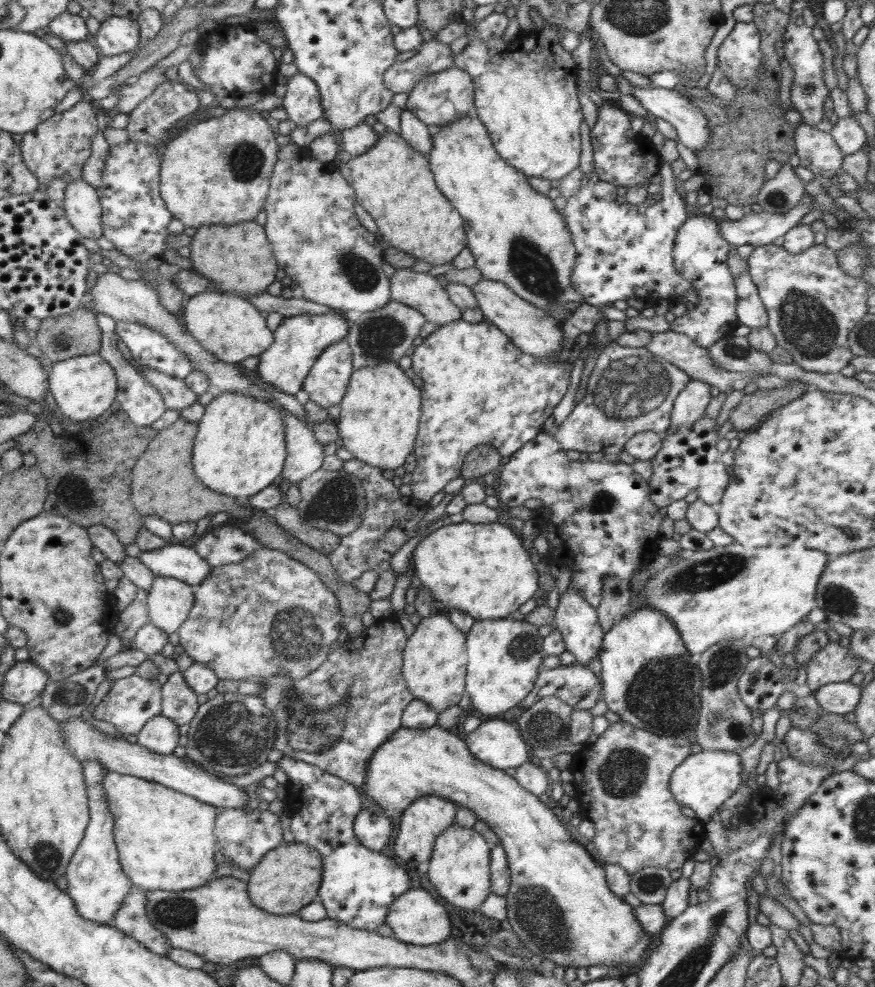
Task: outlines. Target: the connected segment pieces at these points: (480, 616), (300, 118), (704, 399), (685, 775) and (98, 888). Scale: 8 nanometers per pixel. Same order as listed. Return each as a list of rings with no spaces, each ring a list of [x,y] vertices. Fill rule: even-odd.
[[[447,521],[442,527],[438,528],[433,533],[427,535],[421,535],[415,543],[414,543],[414,551],[413,551],[413,559],[414,559],[414,578],[415,583],[418,587],[427,588],[431,595],[433,596],[433,600],[442,602],[442,604],[446,605],[449,609],[456,608],[461,610],[462,612],[468,613],[472,615],[472,618],[475,620],[488,620],[488,619],[498,619],[498,618],[509,618],[510,614],[515,610],[518,610],[524,602],[532,597],[537,597],[538,594],[538,573],[536,573],[536,569],[534,568],[534,564],[530,559],[530,555],[526,553],[526,550],[522,546],[522,540],[514,531],[510,525],[504,525],[502,522],[492,522],[492,523],[478,523],[472,524],[470,522],[463,521],[461,523],[451,523]]]
[[[297,72],[292,77],[286,78],[287,91],[283,98],[283,108],[293,127],[306,128],[310,122],[323,117],[321,98],[316,83],[305,74]]]
[[[691,379],[678,394],[671,412],[671,428],[691,424],[705,414],[710,402],[710,385],[703,380]]]
[[[720,749],[702,751],[699,754],[691,754],[680,766],[676,766],[669,780],[670,790],[678,804],[692,808],[696,812],[695,818],[706,824],[715,819],[716,810],[740,788],[743,774],[744,767],[738,752]]]
[[[98,761],[83,763],[83,777],[89,798],[90,823],[84,832],[84,838],[77,846],[66,869],[66,890],[76,905],[78,914],[92,922],[109,924],[116,911],[124,902],[125,896],[133,888],[131,880],[124,874],[119,861],[118,849],[114,838],[114,817],[108,810],[102,777],[107,773]]]

